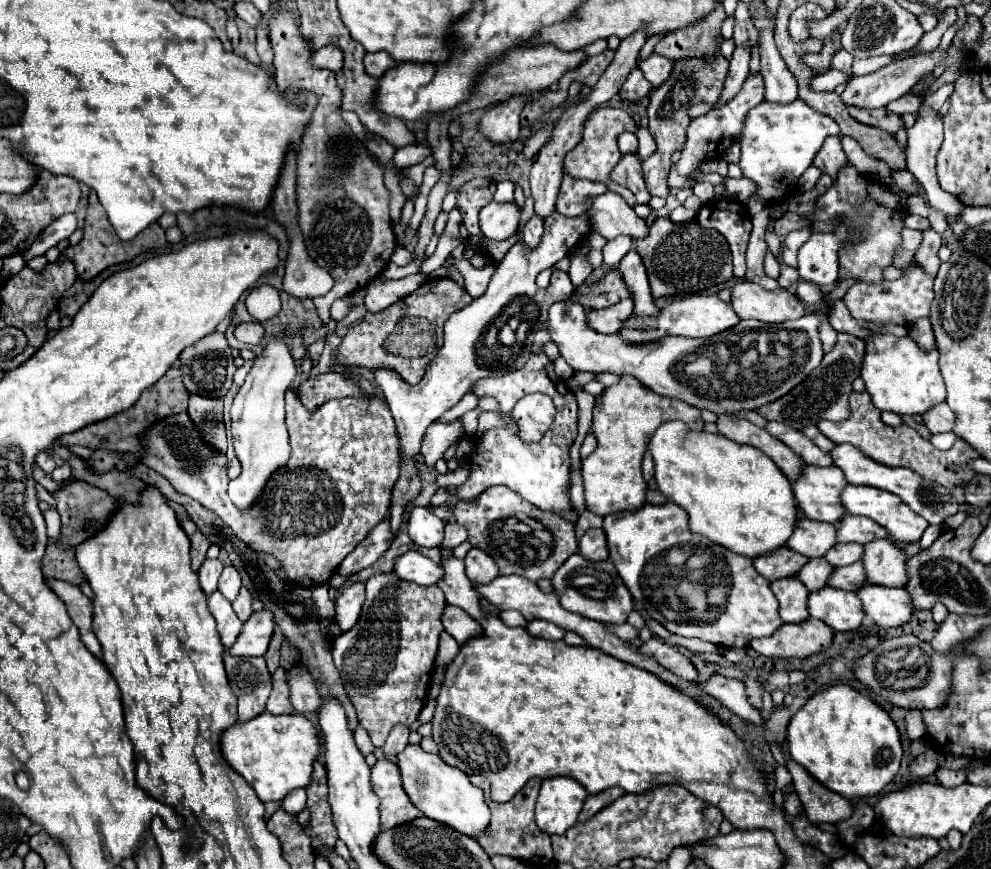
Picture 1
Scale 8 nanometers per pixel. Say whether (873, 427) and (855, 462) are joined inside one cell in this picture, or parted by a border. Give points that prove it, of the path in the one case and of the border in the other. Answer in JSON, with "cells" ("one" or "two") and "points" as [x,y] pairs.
{"cells":"two","points":[[833,445],[852,444],[864,456],[871,458],[874,462],[880,462],[880,464],[885,464],[886,466],[904,467],[913,470]]}

